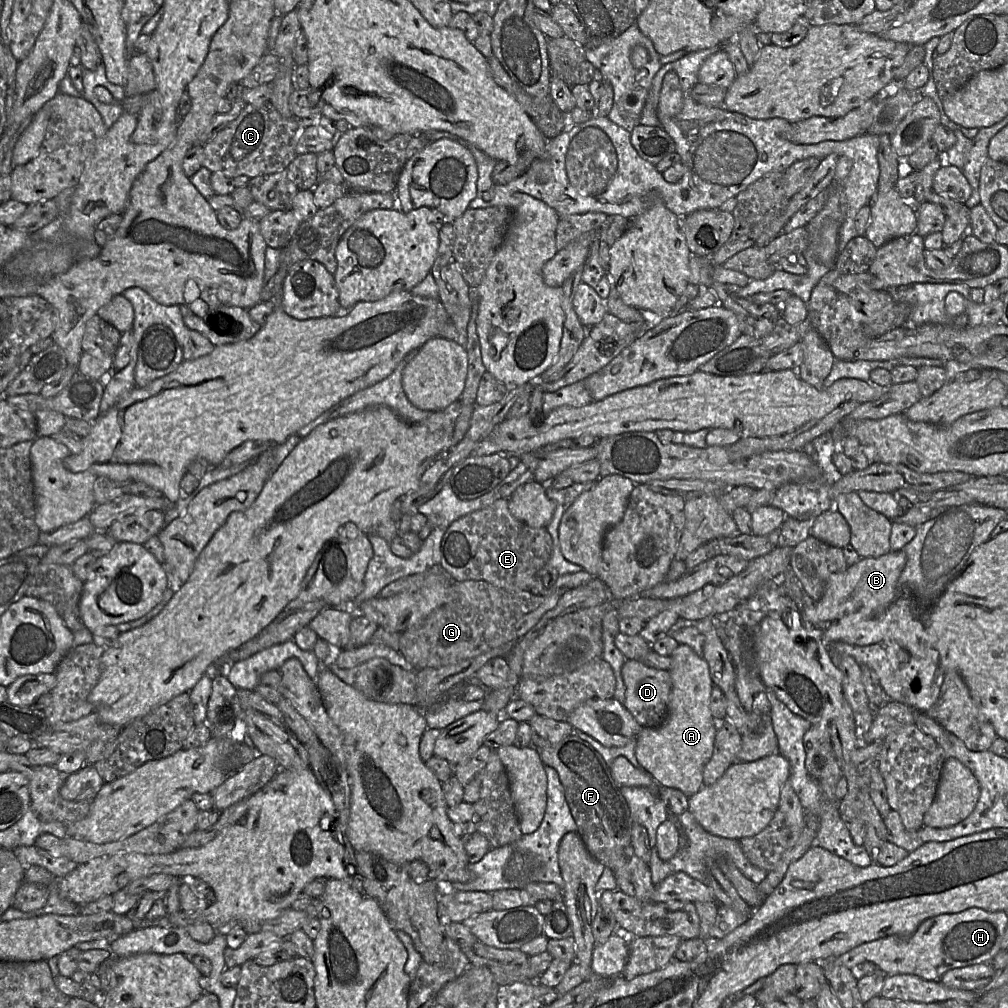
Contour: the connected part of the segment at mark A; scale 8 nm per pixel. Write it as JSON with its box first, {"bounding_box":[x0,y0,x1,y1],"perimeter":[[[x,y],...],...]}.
{"bounding_box":[635,644,717,797],"perimeter":[[[679,644],[670,657],[672,689],[667,716],[656,727],[641,728],[635,756],[658,785],[678,789],[690,797],[703,787],[703,768],[713,753],[717,721],[710,711],[710,697],[714,683],[708,663],[691,647]]]}

